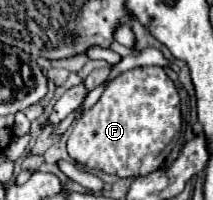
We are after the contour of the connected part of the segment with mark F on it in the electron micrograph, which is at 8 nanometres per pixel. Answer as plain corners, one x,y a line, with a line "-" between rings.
135,67
111,79
99,101
83,111
69,133
69,155
91,169
119,177
141,177
165,161
163,149
181,131
179,93
163,67

